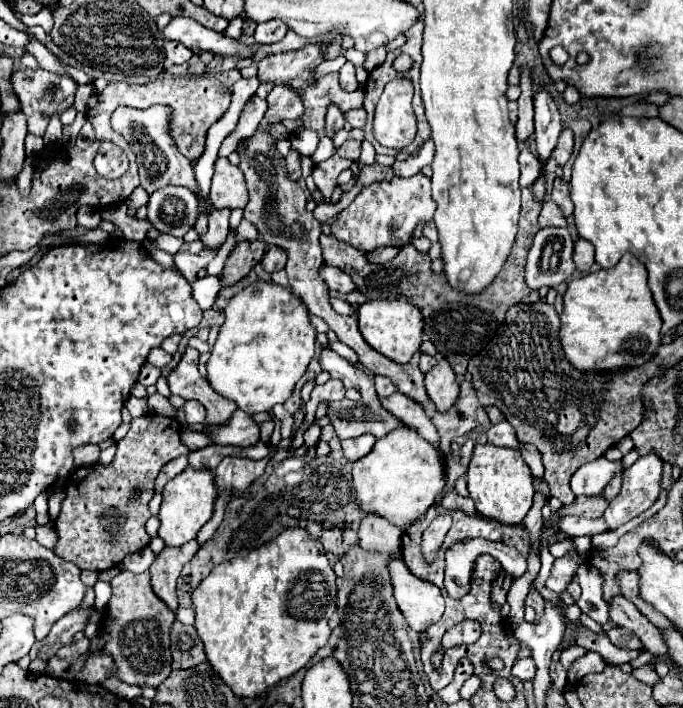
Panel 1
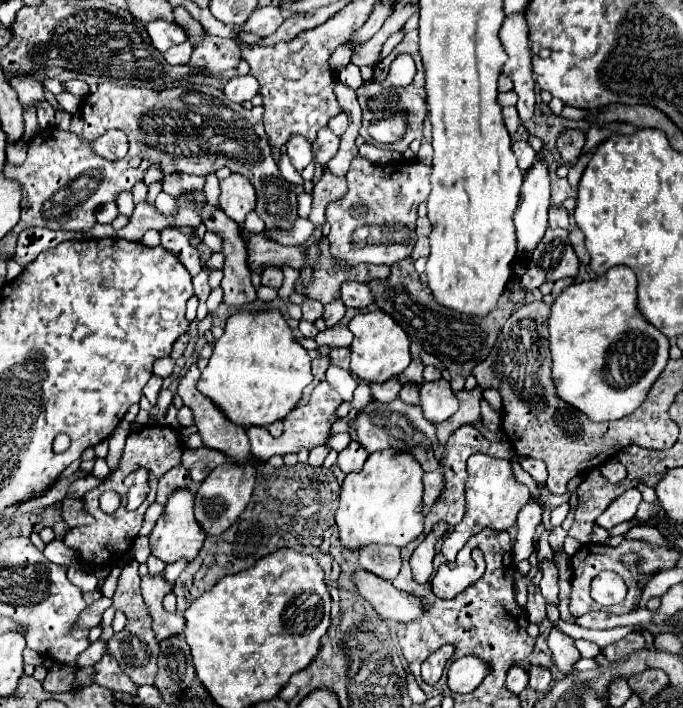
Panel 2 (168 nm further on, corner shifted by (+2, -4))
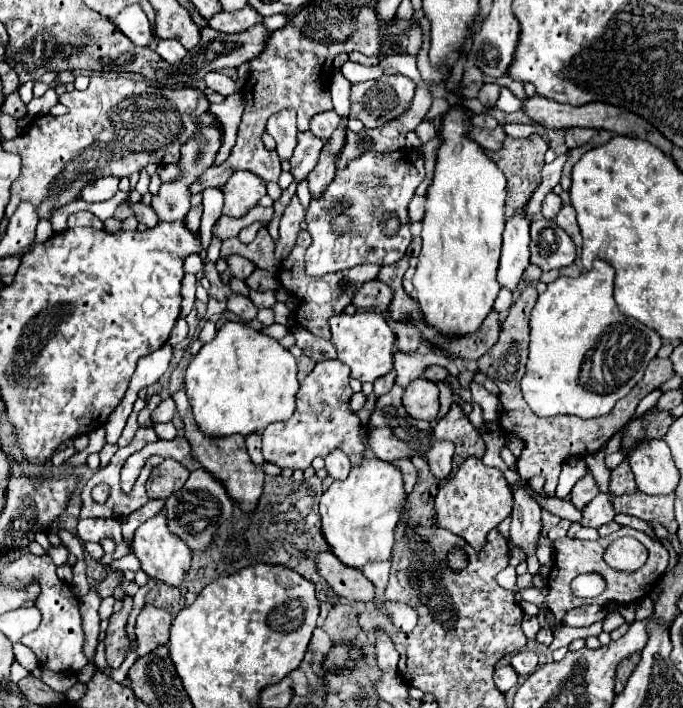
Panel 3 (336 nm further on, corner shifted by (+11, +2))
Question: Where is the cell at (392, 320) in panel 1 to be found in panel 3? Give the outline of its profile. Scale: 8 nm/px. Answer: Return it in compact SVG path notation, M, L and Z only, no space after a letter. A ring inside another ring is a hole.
M356 312L356 314L334 314L328 322L332 332L332 344L336 346L338 360L350 368L350 378L360 382L374 382L376 378L388 374L392 366L392 350L396 344L396 336L392 328L386 324L382 314L378 312Z

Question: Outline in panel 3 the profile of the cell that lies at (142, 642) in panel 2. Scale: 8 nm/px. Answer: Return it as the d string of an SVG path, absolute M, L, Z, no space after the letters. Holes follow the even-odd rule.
M124 596L124 608L110 616L110 624L108 624L106 640L104 640L106 662L110 668L118 668L128 652L130 640L126 638L126 620L128 620L130 610L132 610L132 598Z

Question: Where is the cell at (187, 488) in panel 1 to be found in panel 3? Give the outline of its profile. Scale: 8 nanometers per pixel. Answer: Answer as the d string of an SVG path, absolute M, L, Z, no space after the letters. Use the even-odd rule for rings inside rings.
M156 514L154 518L146 520L134 534L134 544L132 544L132 552L134 556L140 560L140 568L148 574L148 578L164 582L168 586L180 586L180 582L184 580L184 576L190 570L190 560L192 560L192 552L190 548L176 538L174 534L168 532L166 526L166 518L164 514Z

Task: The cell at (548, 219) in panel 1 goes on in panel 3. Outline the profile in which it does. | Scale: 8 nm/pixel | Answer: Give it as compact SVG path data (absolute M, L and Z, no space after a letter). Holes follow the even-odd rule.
M554 192L546 194L546 198L544 198L544 202L542 202L542 216L544 216L544 218L556 218L560 206L562 206L560 196L556 196Z

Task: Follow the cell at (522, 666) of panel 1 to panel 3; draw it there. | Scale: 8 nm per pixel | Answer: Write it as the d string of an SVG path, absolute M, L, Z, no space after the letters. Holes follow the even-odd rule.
M502 666L502 668L496 668L494 672L494 684L500 692L508 692L514 684L518 682L518 674L512 666Z

